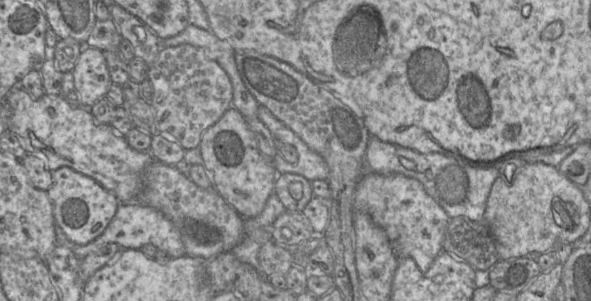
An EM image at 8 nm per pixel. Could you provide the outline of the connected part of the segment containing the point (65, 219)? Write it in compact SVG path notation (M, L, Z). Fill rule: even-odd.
M68 166L52 171L52 184L47 194L53 204L56 223L70 241L80 245L85 245L99 237L121 204L112 192L106 190L96 180Z

